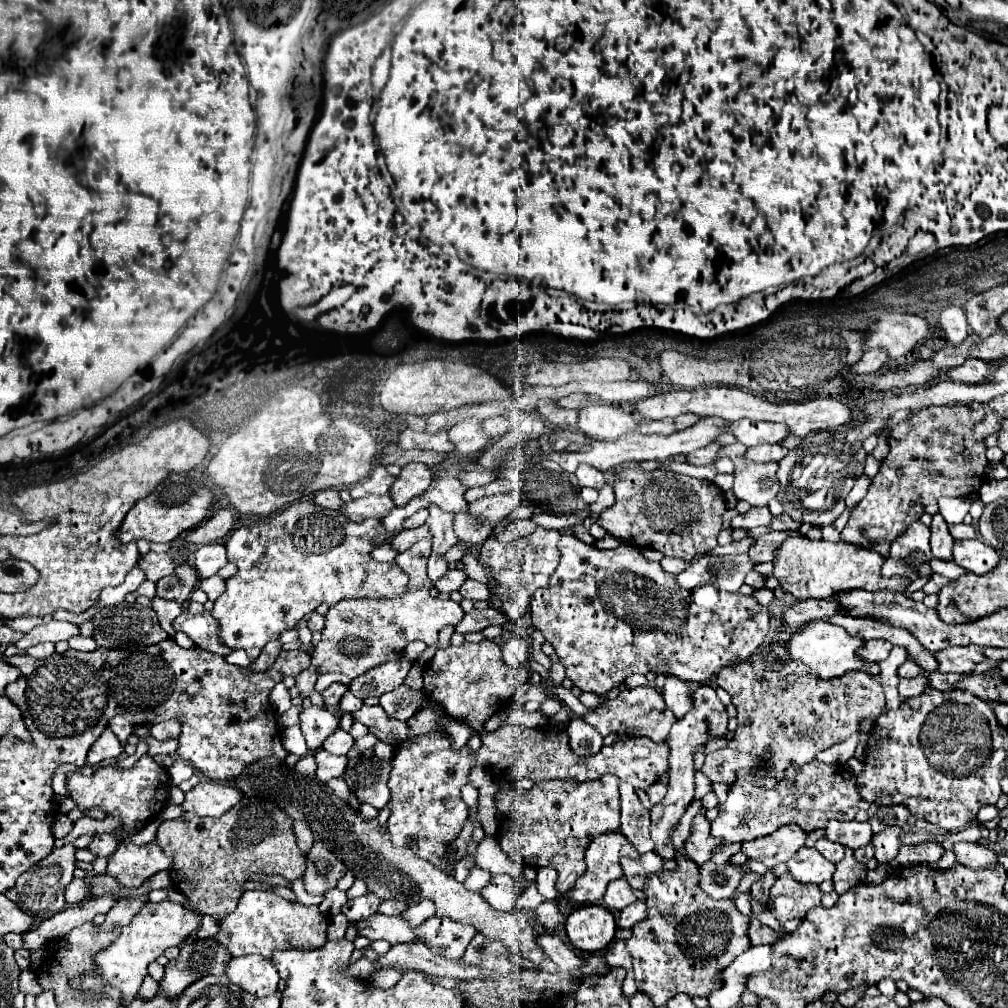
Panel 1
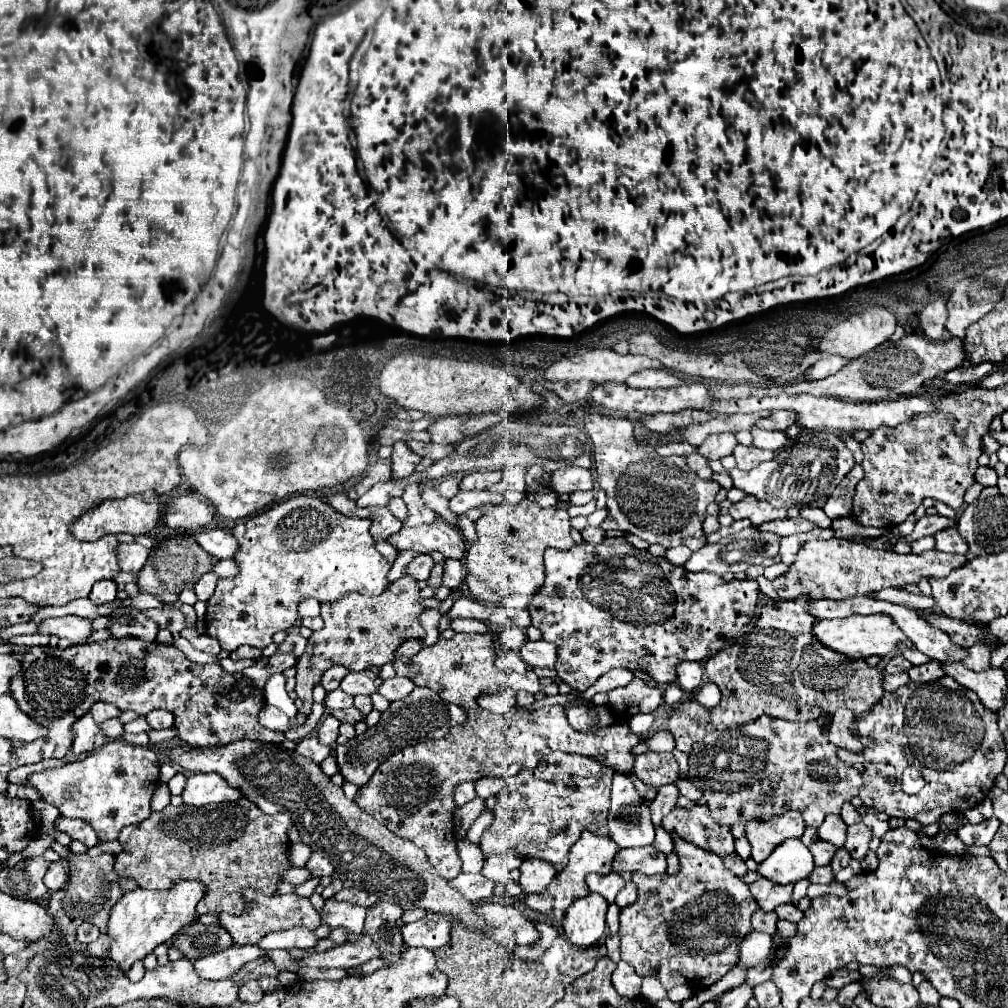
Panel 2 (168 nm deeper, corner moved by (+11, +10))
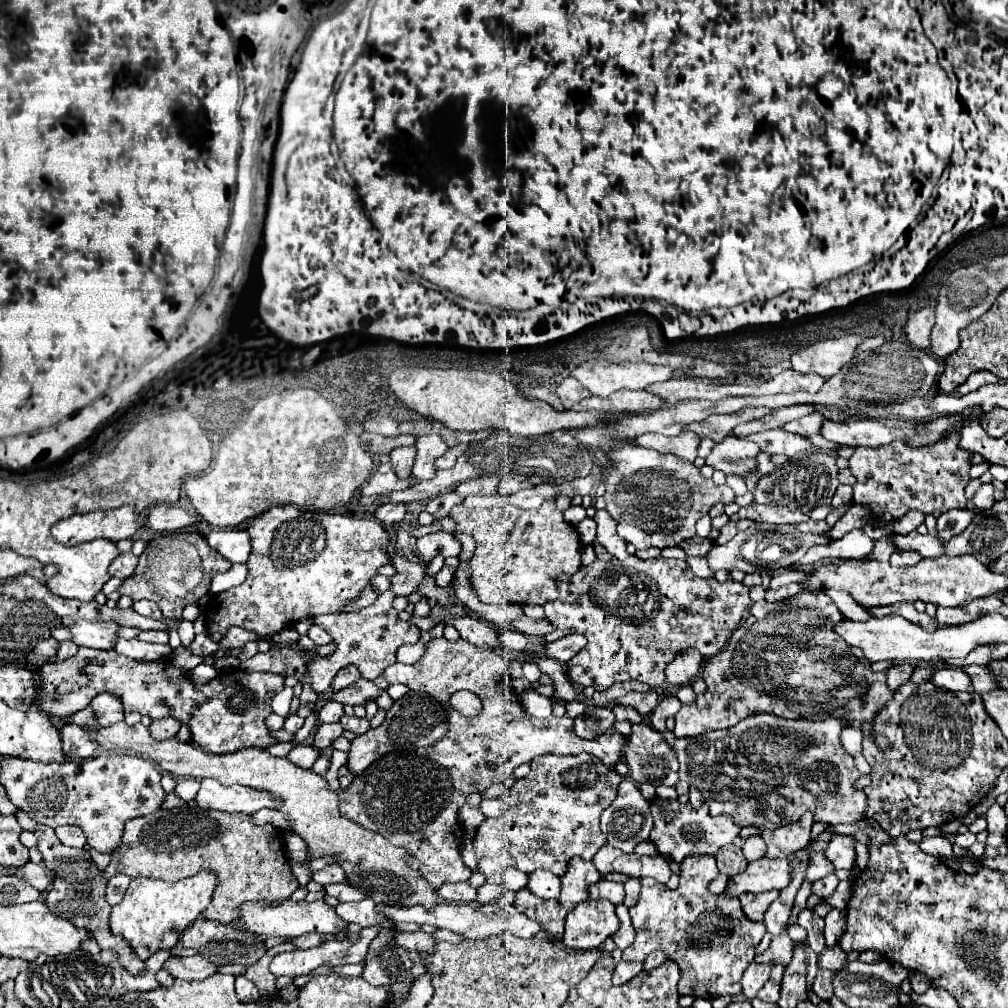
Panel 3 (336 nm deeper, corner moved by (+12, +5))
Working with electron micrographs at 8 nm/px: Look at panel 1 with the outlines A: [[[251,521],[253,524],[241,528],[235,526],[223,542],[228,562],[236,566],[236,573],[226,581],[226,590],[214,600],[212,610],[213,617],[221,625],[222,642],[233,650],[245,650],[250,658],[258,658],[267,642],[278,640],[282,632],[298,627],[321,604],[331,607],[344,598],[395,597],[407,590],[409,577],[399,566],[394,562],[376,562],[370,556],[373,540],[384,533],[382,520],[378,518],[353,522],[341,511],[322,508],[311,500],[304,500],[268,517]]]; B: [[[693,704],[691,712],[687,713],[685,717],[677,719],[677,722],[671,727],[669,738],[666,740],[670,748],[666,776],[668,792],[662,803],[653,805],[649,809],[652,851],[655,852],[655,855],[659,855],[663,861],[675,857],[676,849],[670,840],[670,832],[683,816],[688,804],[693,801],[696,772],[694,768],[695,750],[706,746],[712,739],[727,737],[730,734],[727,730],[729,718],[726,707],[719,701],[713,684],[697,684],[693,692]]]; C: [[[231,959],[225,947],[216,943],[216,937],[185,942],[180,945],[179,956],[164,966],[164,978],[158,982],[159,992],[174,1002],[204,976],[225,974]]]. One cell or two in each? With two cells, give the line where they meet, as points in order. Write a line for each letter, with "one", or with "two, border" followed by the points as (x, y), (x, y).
A: one
B: one
C: one

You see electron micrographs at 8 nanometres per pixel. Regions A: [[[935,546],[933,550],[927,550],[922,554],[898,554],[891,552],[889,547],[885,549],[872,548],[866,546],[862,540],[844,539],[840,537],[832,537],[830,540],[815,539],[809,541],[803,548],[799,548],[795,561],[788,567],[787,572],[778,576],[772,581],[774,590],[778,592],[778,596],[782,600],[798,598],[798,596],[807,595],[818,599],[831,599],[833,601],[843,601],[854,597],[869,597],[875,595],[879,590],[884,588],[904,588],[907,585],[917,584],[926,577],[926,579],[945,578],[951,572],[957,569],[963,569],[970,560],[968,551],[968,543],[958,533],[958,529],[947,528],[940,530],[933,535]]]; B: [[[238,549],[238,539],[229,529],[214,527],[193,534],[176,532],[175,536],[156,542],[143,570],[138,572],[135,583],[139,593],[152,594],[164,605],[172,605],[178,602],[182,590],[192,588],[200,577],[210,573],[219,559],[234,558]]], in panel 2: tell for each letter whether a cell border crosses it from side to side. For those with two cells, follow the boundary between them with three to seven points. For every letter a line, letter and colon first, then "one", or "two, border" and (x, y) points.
A: two, border (934, 549), (951, 553), (968, 555)
B: two, border (192, 534), (195, 541), (206, 552), (218, 559)

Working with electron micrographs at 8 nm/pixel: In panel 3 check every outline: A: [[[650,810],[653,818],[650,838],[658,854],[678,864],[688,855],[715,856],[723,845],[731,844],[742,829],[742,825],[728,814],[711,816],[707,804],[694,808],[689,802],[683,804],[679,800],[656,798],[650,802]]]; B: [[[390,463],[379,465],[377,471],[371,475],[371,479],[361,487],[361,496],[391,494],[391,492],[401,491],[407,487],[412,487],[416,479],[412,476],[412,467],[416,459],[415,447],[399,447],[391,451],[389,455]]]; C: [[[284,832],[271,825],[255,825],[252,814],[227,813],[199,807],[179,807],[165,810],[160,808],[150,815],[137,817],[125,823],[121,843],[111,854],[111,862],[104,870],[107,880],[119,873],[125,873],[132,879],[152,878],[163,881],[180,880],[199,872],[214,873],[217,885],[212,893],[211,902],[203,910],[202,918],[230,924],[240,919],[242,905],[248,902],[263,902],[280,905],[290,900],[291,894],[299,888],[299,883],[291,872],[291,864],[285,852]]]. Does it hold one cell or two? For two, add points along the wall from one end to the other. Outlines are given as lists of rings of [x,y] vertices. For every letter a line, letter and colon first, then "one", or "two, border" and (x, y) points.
A: one
B: two, border (390, 462), (392, 469), (399, 477), (408, 478), (412, 476)
C: one

